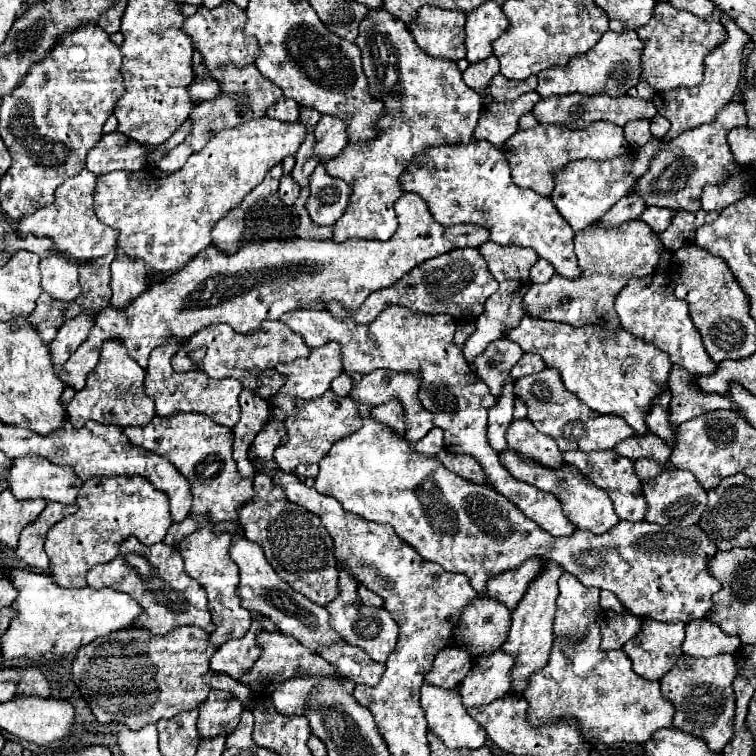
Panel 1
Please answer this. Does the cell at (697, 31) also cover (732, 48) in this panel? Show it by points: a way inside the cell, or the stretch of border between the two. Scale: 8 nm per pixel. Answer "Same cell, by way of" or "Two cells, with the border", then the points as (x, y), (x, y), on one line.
Two cells, with the border (688, 88), (699, 85), (703, 81), (705, 57), (719, 47), (721, 43), (724, 43), (727, 38), (727, 30), (721, 21), (722, 12)

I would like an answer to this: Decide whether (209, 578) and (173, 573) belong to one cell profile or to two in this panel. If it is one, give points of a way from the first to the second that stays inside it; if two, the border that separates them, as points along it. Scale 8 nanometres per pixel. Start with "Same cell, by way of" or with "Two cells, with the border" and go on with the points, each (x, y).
Two cells, with the border (176, 546), (181, 554), (187, 575), (196, 579), (207, 592), (213, 626), (213, 630), (209, 633)

